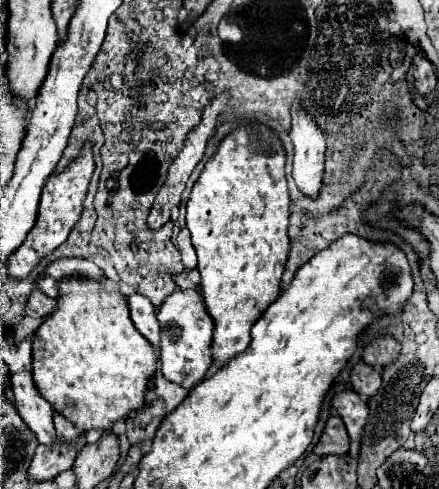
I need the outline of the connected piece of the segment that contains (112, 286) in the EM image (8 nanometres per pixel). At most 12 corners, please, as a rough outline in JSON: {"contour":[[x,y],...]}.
{"contour":[[59,282],[39,394],[79,430],[141,410],[157,352],[119,282]]}

